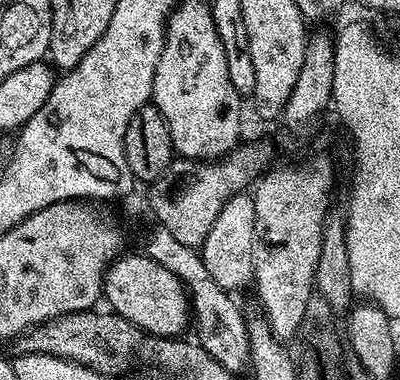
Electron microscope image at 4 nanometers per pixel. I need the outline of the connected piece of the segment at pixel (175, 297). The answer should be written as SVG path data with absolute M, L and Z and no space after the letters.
M132 253L121 255L108 267L104 275L103 300L108 300L107 308L117 318L129 321L145 334L153 337L179 338L184 328L190 325L190 302L179 277L175 277L166 267L159 265L147 255Z

